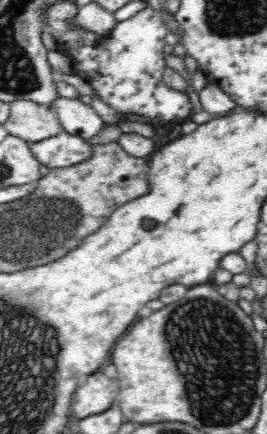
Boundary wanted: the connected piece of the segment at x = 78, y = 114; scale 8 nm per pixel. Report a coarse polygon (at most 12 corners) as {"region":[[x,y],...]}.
{"region":[[54,97],[50,107],[62,131],[84,139],[104,126],[90,104]]}

